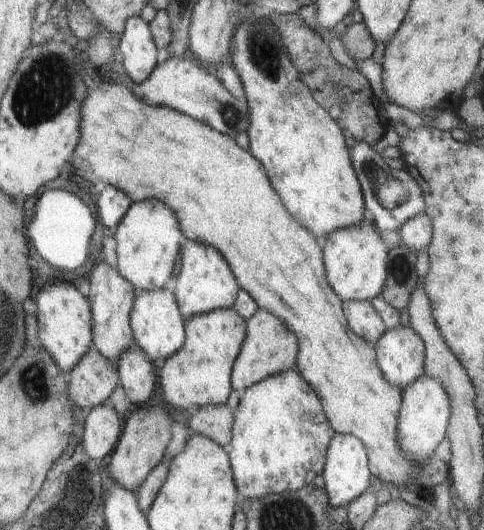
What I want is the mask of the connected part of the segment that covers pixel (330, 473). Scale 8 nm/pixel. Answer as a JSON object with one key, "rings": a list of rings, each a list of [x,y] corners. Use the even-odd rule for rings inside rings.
{"rings":[[[338,434],[332,437],[326,453],[326,464],[322,471],[325,490],[330,506],[348,507],[352,500],[364,494],[370,486],[371,472],[368,466],[368,454],[364,444],[352,434]]]}

